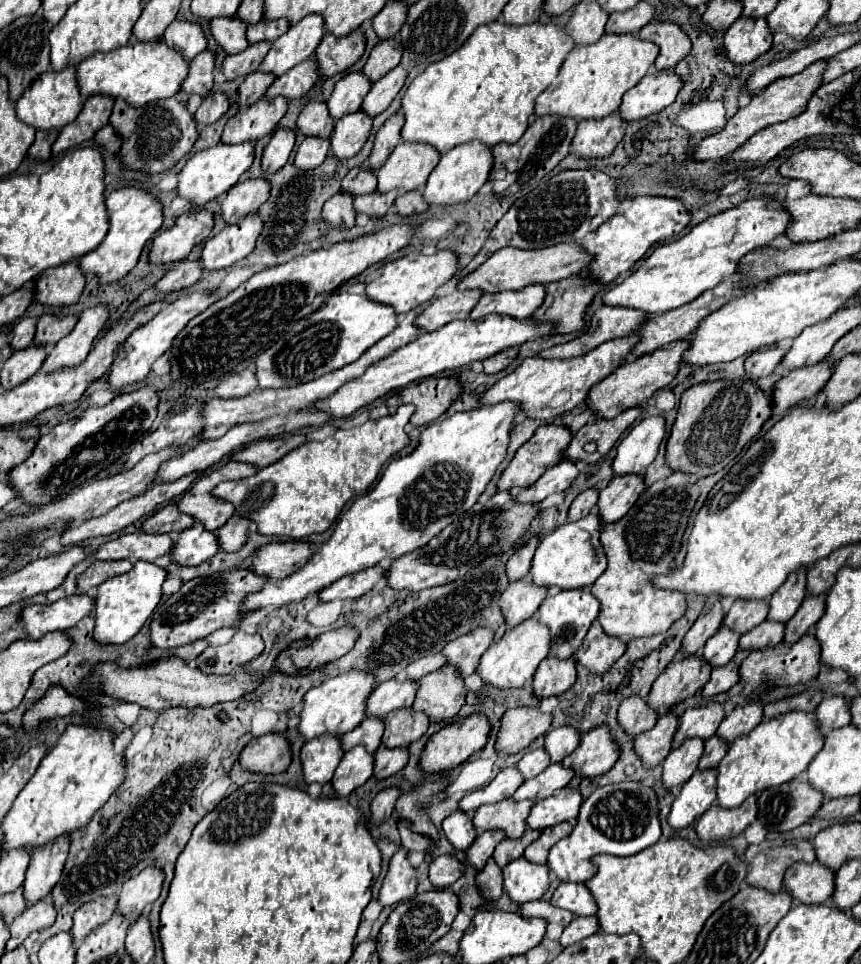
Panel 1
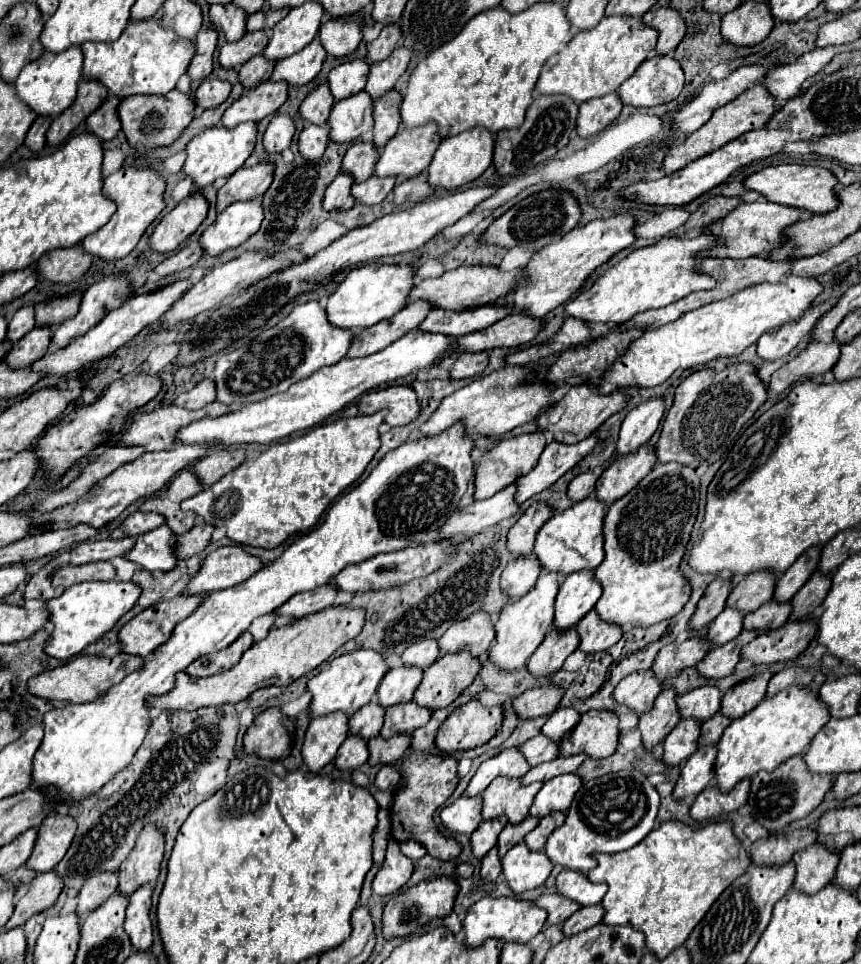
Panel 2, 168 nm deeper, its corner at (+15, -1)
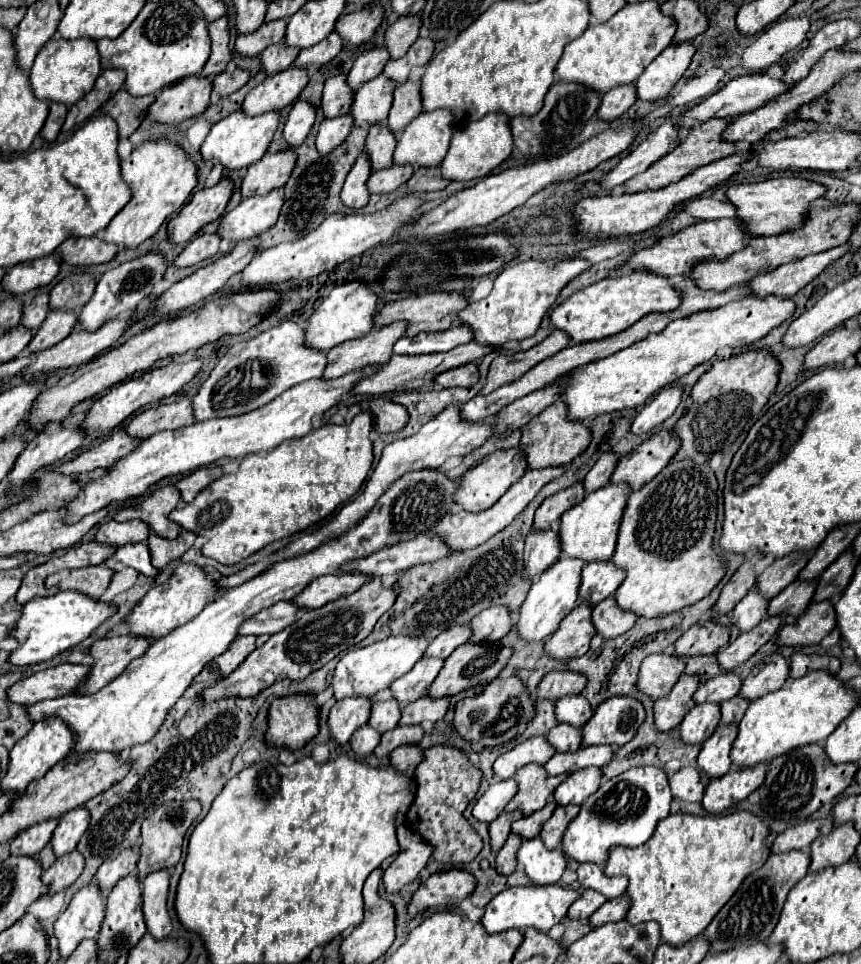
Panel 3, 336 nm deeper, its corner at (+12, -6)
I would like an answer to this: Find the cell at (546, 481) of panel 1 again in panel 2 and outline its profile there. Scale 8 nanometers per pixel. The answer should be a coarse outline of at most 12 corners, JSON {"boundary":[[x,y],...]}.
{"boundary":[[511,483],[443,523],[439,537],[471,537],[519,511]]}

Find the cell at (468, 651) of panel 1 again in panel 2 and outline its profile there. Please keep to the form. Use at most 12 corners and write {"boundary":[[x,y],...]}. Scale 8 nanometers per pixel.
{"boundary":[[475,611],[439,639],[441,653],[485,653],[493,621]]}

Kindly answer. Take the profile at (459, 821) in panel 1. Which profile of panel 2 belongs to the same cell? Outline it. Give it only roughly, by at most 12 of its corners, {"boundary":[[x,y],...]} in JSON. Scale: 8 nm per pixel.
{"boundary":[[459,797],[439,817],[449,833],[481,823],[481,797]]}

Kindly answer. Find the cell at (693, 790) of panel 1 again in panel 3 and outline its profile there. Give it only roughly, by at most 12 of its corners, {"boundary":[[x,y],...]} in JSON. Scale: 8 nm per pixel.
{"boundary":[[738,724],[718,726],[704,742],[698,766],[718,778],[732,766]]}

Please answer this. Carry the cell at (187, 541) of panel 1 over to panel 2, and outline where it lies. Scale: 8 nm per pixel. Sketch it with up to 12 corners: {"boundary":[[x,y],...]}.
{"boundary":[[167,525],[139,535],[127,559],[147,571],[177,565]]}

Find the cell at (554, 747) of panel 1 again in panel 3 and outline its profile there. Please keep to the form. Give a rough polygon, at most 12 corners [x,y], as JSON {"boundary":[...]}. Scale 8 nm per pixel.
{"boundary":[[582,694],[556,700],[558,722],[582,728],[592,706]]}

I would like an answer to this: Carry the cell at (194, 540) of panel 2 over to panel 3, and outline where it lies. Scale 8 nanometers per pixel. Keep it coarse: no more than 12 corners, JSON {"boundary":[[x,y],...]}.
{"boundary":[[182,530],[174,540],[148,534],[152,566],[162,570],[196,540]]}

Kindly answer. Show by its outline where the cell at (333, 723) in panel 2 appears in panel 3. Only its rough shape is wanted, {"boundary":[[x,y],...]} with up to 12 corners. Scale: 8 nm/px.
{"boundary":[[350,696],[332,706],[332,740],[346,744],[370,720],[372,698]]}

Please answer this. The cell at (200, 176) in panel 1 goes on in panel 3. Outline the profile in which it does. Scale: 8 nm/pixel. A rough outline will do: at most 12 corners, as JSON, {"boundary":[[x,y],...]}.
{"boundary":[[236,110],[212,126],[202,158],[232,170],[266,154],[280,112]]}

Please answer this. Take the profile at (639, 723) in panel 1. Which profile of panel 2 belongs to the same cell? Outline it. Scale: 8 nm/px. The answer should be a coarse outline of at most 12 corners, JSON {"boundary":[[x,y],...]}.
{"boundary":[[649,671],[633,673],[615,687],[613,699],[643,715],[661,691]]}

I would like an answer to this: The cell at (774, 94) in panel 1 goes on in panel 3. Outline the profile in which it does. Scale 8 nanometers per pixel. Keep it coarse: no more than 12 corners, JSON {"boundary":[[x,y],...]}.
{"boundary":[[728,120],[692,128],[672,152],[630,178],[624,192],[658,190],[732,156]]}

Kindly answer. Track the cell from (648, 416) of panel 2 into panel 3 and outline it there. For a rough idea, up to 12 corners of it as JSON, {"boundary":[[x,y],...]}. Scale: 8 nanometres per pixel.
{"boundary":[[662,388],[632,424],[634,434],[644,434],[674,414],[684,388]]}

